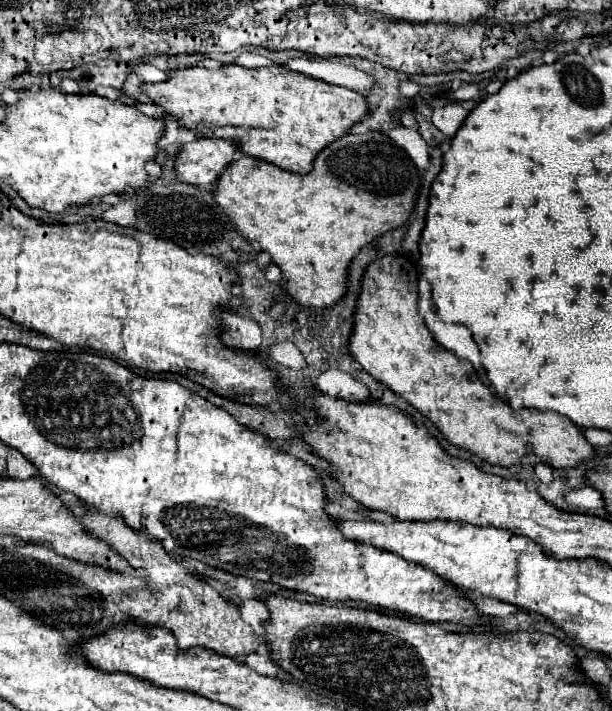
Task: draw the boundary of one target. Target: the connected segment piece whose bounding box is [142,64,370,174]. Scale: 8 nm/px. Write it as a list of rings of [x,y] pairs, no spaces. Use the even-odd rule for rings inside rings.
[[[236,64],[220,70],[194,66],[178,70],[168,82],[144,84],[142,92],[176,116],[188,130],[210,138],[238,140],[244,154],[296,174],[308,174],[314,158],[330,142],[348,134],[370,112],[362,94],[290,72],[282,66],[256,70]]]

